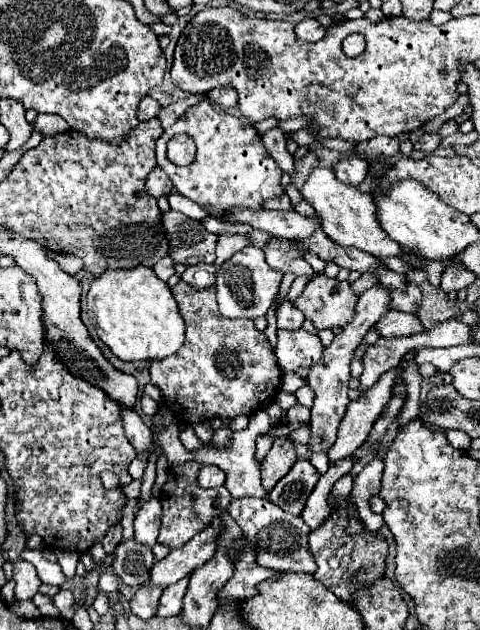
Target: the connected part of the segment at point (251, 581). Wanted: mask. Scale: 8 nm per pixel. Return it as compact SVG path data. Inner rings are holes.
M246 543L246 551L244 555L236 561L236 571L234 577L222 587L222 591L218 593L220 597L226 597L230 601L236 599L244 599L250 595L256 595L256 585L268 577L272 577L274 571L264 569L256 563L256 555L250 549L250 545Z

